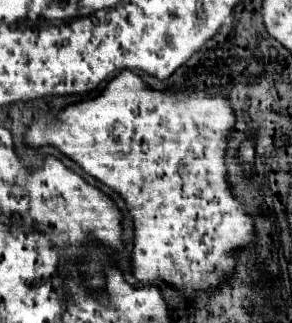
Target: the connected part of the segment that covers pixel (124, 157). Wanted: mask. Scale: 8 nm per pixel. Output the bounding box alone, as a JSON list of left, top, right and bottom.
[26,69,254,293]

